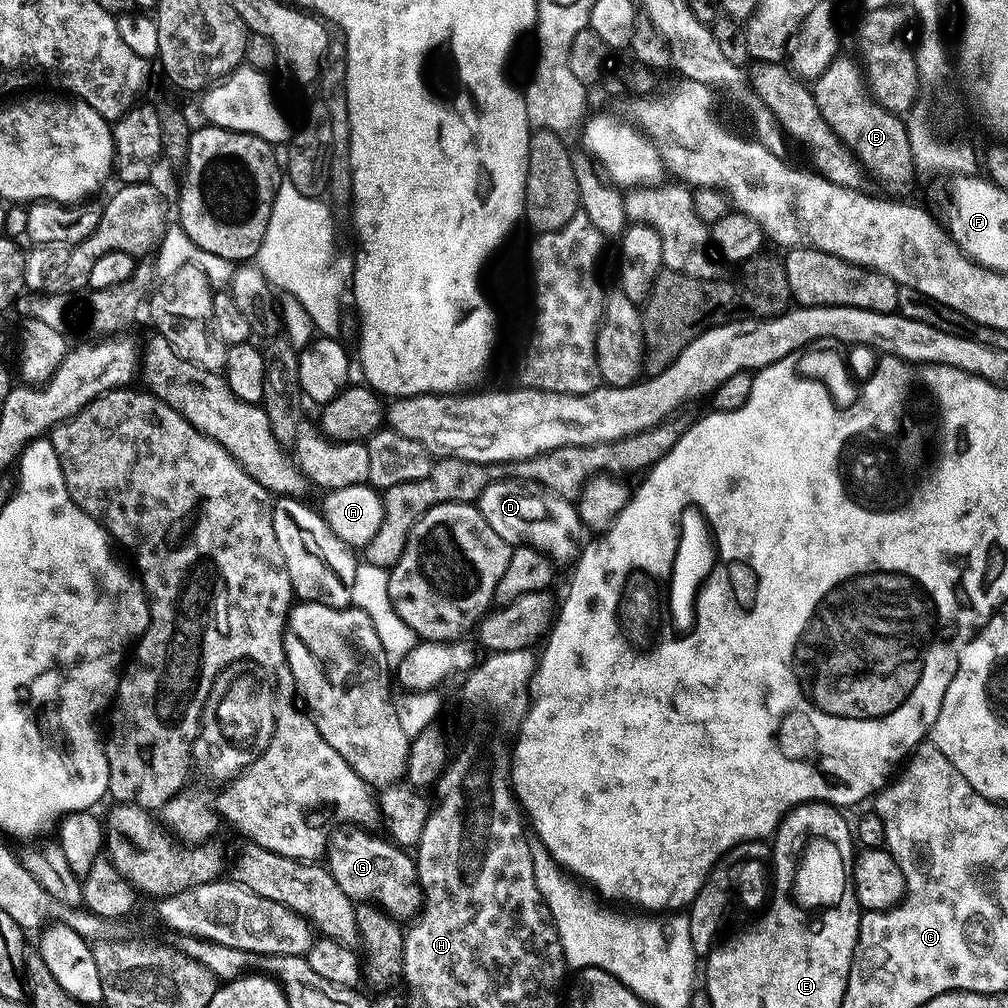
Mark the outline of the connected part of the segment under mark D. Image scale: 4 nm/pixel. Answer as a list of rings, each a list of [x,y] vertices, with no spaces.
[[[499,480],[494,482],[494,486],[486,486],[486,490],[482,490],[478,507],[482,518],[490,522],[492,529],[507,544],[537,548],[552,557],[553,561],[575,561],[586,543],[586,527],[577,505],[563,500],[540,484],[526,480]]]

